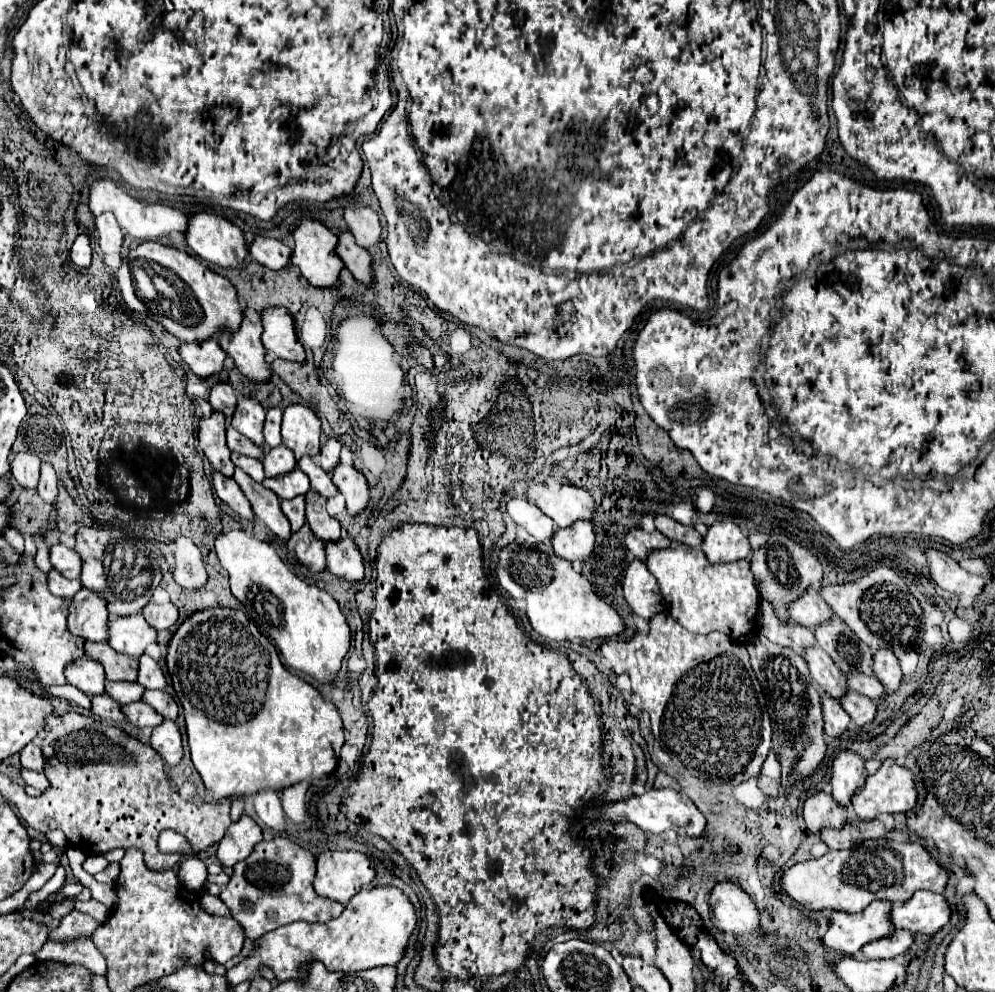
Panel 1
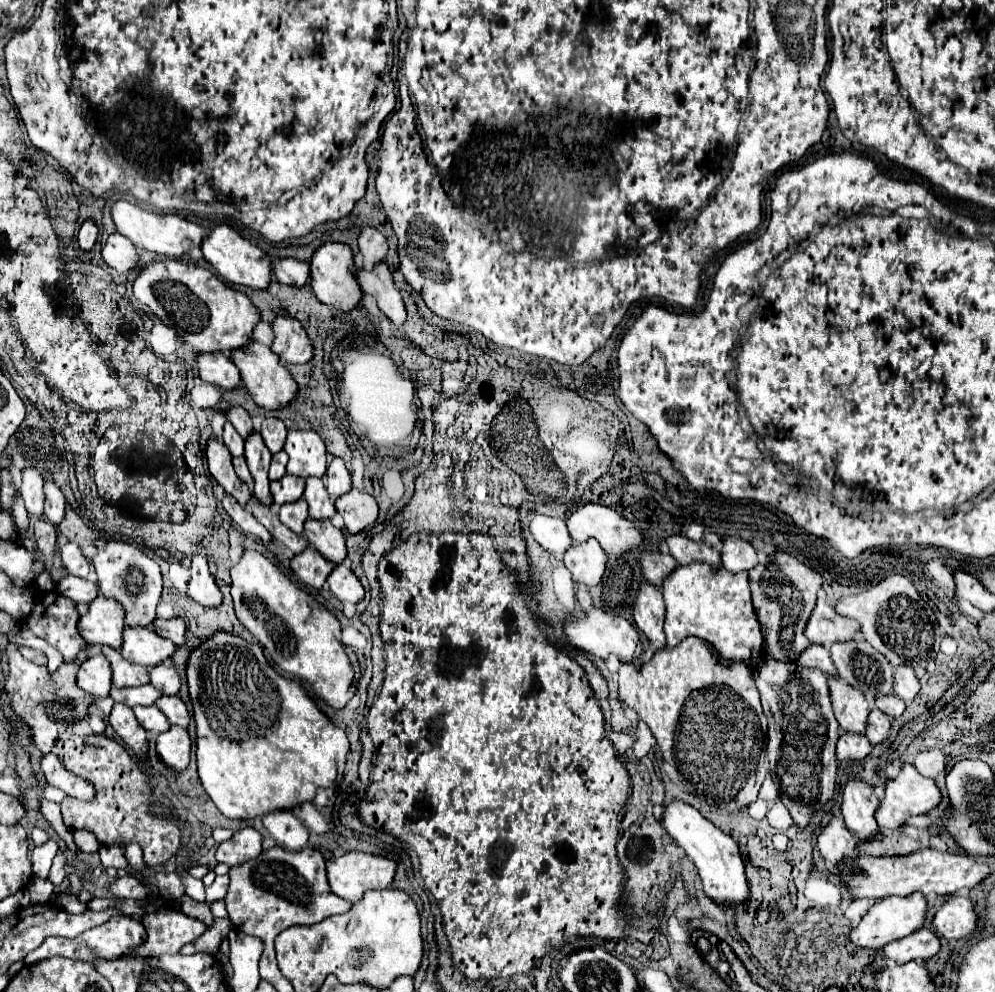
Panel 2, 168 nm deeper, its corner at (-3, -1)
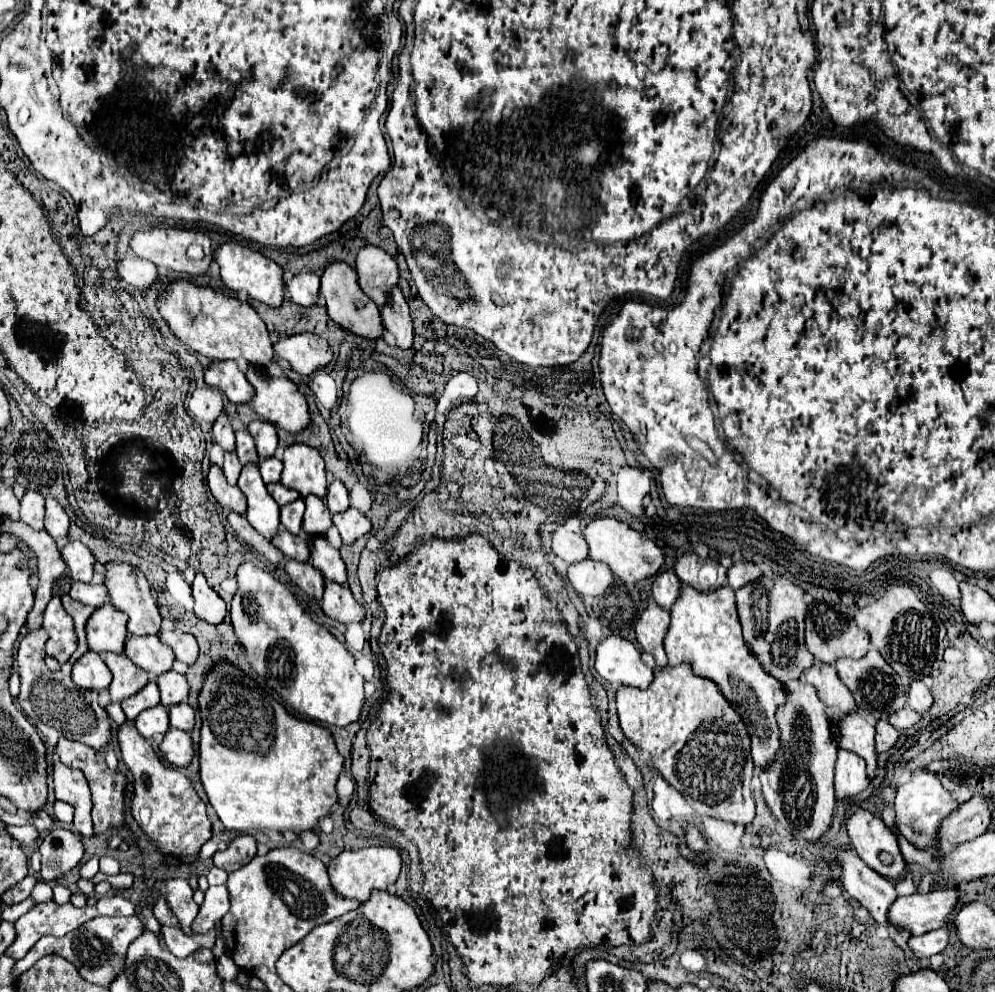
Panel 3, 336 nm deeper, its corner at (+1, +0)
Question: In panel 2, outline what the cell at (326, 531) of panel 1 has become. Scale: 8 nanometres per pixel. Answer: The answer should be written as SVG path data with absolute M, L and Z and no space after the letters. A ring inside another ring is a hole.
M312 517L304 523L304 533L328 561L340 563L346 557L346 539L340 529L336 529L330 521L312 521Z

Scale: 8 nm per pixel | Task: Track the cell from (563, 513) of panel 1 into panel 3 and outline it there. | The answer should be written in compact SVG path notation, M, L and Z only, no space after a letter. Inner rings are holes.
M594 518L584 530L584 538L590 546L590 558L604 562L612 570L612 574L626 584L642 582L650 576L656 576L664 566L664 552L650 538L642 536L640 532L632 530L628 524L620 520Z

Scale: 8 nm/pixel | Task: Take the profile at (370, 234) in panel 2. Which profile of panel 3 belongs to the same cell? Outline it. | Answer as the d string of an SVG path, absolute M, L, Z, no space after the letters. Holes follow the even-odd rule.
M364 246L358 252L356 272L362 292L382 308L388 302L392 288L398 286L398 266L396 260L382 248Z

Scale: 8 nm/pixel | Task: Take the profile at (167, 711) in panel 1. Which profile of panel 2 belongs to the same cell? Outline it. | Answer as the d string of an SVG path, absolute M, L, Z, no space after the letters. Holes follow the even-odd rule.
M162 695L162 697L156 701L156 707L160 707L160 711L168 717L168 721L170 721L172 725L188 727L190 715L188 715L188 709L186 709L186 705L182 703L182 699L180 699L178 695L176 695L176 697Z

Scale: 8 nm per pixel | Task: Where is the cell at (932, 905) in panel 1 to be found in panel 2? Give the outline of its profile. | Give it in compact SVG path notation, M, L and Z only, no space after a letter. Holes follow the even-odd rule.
M950 895L942 903L942 907L934 913L932 919L934 931L948 941L966 937L968 933L972 933L974 925L976 925L976 913L972 909L970 899L962 895Z

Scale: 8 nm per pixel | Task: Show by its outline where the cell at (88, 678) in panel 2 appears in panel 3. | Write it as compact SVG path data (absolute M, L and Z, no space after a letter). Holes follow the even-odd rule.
M88 650L88 652L74 664L72 680L74 680L78 686L86 688L86 690L90 690L90 688L102 690L102 688L108 688L112 676L110 676L108 666L104 664L104 660L102 660L96 652Z

